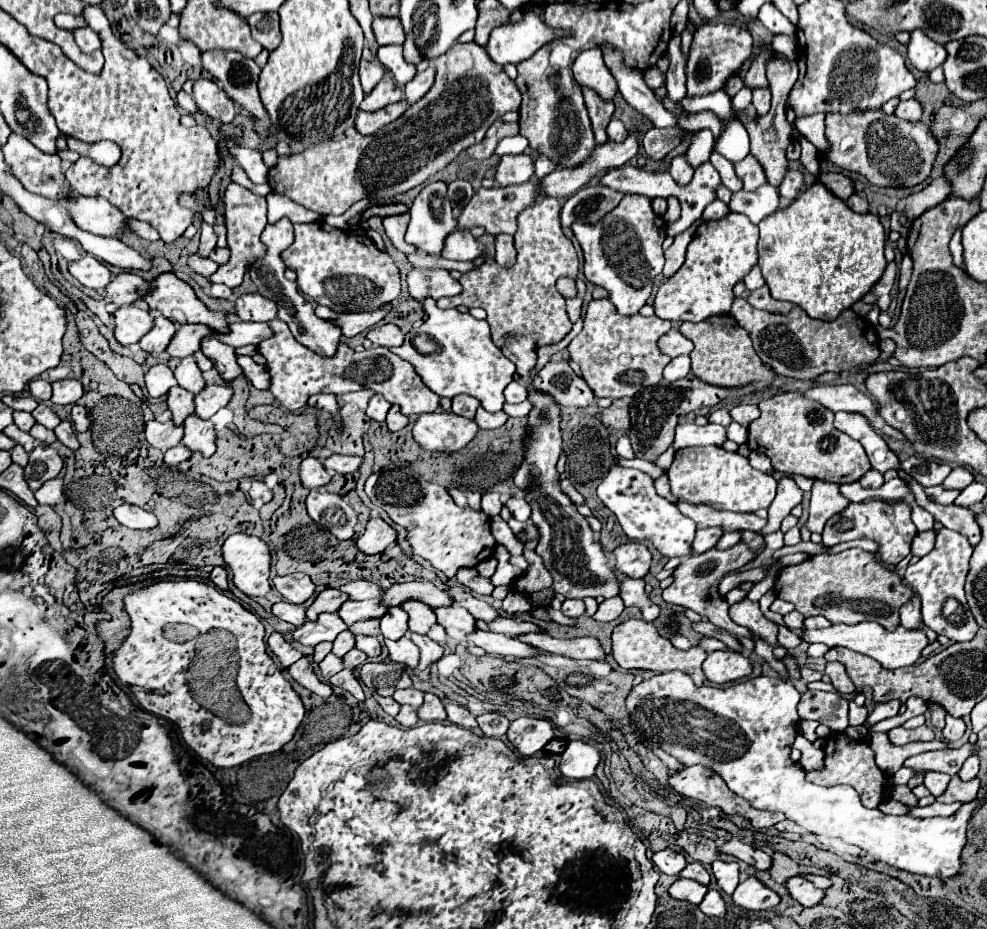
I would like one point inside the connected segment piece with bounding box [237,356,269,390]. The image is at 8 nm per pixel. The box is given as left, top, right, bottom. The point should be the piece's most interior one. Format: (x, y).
(257, 374)

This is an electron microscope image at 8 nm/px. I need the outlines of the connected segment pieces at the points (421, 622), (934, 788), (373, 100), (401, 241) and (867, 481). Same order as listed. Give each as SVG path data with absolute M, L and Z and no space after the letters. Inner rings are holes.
M405 600L401 608L409 614L409 630L417 634L427 634L429 628L437 622L433 608L419 600Z
M925 772L923 774L923 784L927 786L927 790L933 794L933 796L939 796L943 794L943 790L947 788L947 782L949 782L951 776L947 774L941 774L941 772Z
M383 78L361 102L361 110L365 112L375 112L387 104L393 104L393 102L399 102L403 98L403 92L397 84L393 84L391 80Z
M401 214L401 216L387 216L383 218L383 228L389 236L389 240L393 242L393 246L403 252L403 254L413 254L417 252L413 244L405 242L405 230L409 224L409 214Z
M869 470L865 476L861 476L859 484L863 488L881 488L885 484L885 480L883 480L883 474L879 474L877 470Z

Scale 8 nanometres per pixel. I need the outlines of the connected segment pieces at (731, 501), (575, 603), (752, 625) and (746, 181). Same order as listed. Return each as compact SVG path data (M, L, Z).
M719 446L683 448L675 452L675 460L667 470L671 480L671 494L679 502L707 504L715 510L729 512L755 512L769 508L775 498L777 482L773 476L751 468L749 460L737 452L727 452Z
M565 600L561 604L561 612L565 616L569 616L569 618L577 618L577 616L581 616L585 612L585 604L581 600Z
M747 596L741 602L737 602L737 604L733 604L729 608L729 616L731 616L731 620L735 624L749 628L753 634L757 634L767 644L779 646L779 642L777 642L777 624L771 622L771 620L767 620L761 614L759 604L751 602Z
M747 154L743 160L735 162L733 166L735 166L737 178L743 180L743 190L747 190L747 192L757 190L759 186L763 186L767 182L763 178L763 170L759 168L759 162L751 154Z

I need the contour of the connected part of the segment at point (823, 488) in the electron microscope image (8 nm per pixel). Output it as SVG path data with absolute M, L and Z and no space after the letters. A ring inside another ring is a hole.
M815 480L811 502L809 502L809 518L807 528L811 532L821 532L827 520L839 512L843 512L851 502L839 492L837 484Z

